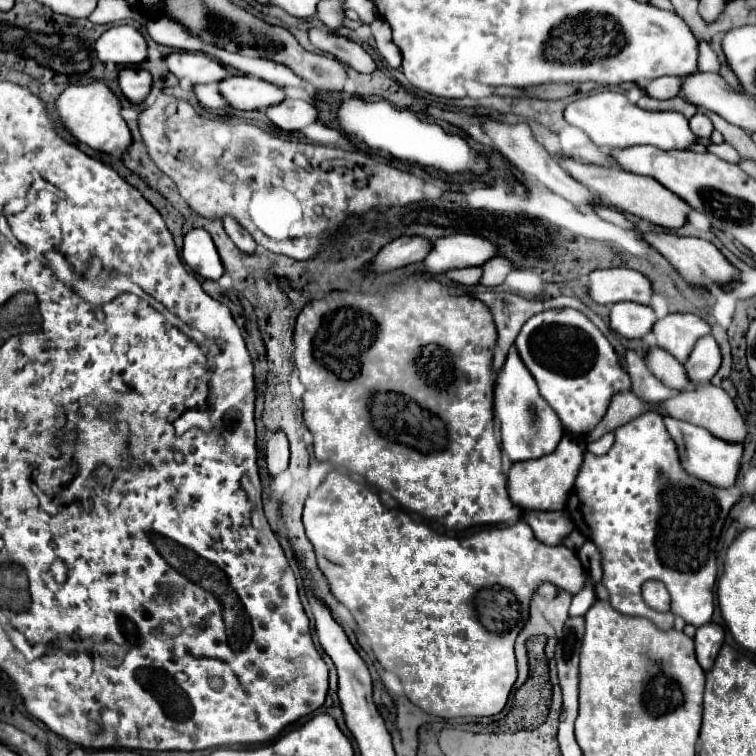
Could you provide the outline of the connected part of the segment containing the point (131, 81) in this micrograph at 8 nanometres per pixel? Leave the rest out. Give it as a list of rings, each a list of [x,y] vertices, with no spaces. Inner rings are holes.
[[[124,68],[118,76],[118,84],[122,94],[132,104],[142,104],[152,88],[152,76],[142,68]]]

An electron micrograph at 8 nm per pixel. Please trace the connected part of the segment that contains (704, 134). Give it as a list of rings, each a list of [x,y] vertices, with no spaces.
[[[696,112],[696,114],[690,118],[690,128],[692,128],[692,132],[698,134],[700,138],[710,138],[710,134],[712,134],[712,130],[714,130],[710,118],[706,118],[706,116],[700,114],[700,112]]]

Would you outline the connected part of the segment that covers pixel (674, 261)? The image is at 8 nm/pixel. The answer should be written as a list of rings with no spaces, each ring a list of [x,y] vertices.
[[[640,232],[640,238],[644,238],[652,248],[656,248],[674,268],[676,272],[684,278],[686,284],[694,288],[706,288],[712,284],[718,284],[720,288],[730,286],[736,282],[738,270],[724,258],[724,254],[710,242],[700,240],[700,238],[680,238],[674,234],[660,234],[660,232]]]

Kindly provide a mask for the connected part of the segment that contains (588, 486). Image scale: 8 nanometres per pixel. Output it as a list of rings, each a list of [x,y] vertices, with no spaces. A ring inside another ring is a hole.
[[[652,410],[652,412],[644,412],[644,414],[640,414],[640,416],[636,416],[636,418],[634,418],[634,420],[630,420],[630,422],[626,422],[626,424],[624,424],[624,426],[620,426],[620,428],[618,428],[618,430],[614,430],[614,436],[616,436],[616,440],[614,440],[614,444],[613,444],[613,446],[612,446],[612,448],[610,448],[610,452],[608,452],[608,454],[604,454],[604,456],[596,456],[596,454],[592,454],[592,452],[588,452],[588,450],[586,450],[586,452],[584,452],[584,460],[582,460],[582,464],[580,464],[580,470],[582,470],[582,468],[584,468],[584,472],[580,472],[580,470],[578,470],[578,476],[576,476],[576,484],[574,484],[574,490],[572,490],[572,494],[570,494],[570,500],[568,500],[568,508],[566,508],[566,510],[568,510],[568,514],[570,514],[570,516],[572,516],[572,520],[574,520],[574,524],[576,524],[576,528],[578,528],[578,530],[582,530],[582,532],[584,532],[584,534],[586,534],[586,536],[588,536],[588,538],[590,538],[590,540],[594,540],[594,542],[596,542],[596,544],[598,544],[598,548],[600,548],[600,552],[602,552],[602,568],[604,568],[604,576],[602,576],[602,586],[606,586],[606,590],[608,590],[608,596],[610,596],[610,604],[612,604],[612,606],[614,606],[614,610],[618,610],[618,612],[620,612],[620,614],[626,614],[626,616],[644,616],[644,618],[648,618],[648,620],[650,620],[650,622],[654,622],[654,624],[656,624],[656,626],[658,626],[658,628],[660,628],[660,630],[670,630],[670,628],[672,628],[672,626],[674,626],[674,620],[672,620],[672,614],[674,614],[674,616],[680,616],[680,618],[684,618],[684,622],[686,622],[686,624],[692,624],[692,626],[696,626],[696,628],[698,628],[698,626],[702,626],[702,624],[708,624],[708,622],[710,622],[710,618],[712,618],[712,612],[714,612],[714,594],[712,594],[712,588],[714,588],[714,582],[716,582],[716,574],[718,574],[718,568],[716,568],[716,554],[714,554],[714,552],[716,552],[716,542],[718,542],[718,536],[720,536],[720,530],[722,530],[722,524],[724,524],[724,520],[726,520],[726,516],[728,516],[728,512],[730,512],[730,508],[732,508],[732,504],[736,504],[736,502],[738,502],[738,500],[740,500],[740,494],[736,494],[736,492],[732,492],[732,494],[730,494],[730,492],[728,492],[728,490],[716,490],[716,488],[714,488],[714,486],[706,486],[706,484],[704,484],[704,482],[698,482],[698,480],[696,480],[696,478],[690,478],[690,476],[686,476],[686,472],[684,472],[684,470],[682,470],[682,468],[680,468],[680,466],[678,466],[678,452],[677,452],[677,450],[676,450],[676,446],[675,446],[675,444],[674,444],[674,442],[673,442],[673,441],[672,441],[672,438],[671,438],[671,436],[670,436],[670,434],[668,434],[668,430],[666,430],[666,426],[664,426],[664,420],[663,420],[663,419],[664,419],[664,418],[663,418],[663,416],[662,416],[662,414],[658,414],[658,412],[654,412],[654,410]],[[646,580],[660,580],[660,582],[664,582],[664,584],[666,584],[666,588],[668,588],[668,592],[670,592],[670,598],[672,598],[672,604],[670,604],[670,612],[672,612],[672,614],[670,614],[670,612],[656,612],[656,610],[652,610],[652,608],[650,608],[650,606],[646,606],[646,602],[644,602],[644,600],[642,600],[642,594],[640,594],[640,588],[642,588],[642,584],[644,584],[644,582],[646,582]]]

